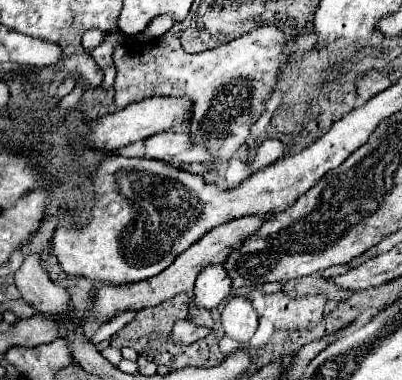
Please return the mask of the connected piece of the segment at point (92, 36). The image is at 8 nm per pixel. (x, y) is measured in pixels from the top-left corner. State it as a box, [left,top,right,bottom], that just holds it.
[83,29,107,49]

